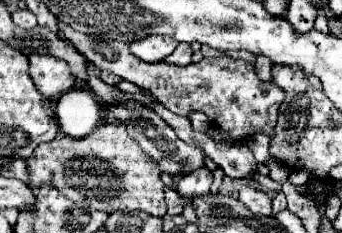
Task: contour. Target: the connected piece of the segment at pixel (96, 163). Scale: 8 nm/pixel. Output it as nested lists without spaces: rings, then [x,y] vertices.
[[[122,123],[98,127],[82,139],[58,135],[54,141],[40,143],[26,163],[32,189],[44,183],[52,183],[68,199],[86,201],[92,209],[98,211],[114,213],[138,209],[154,217],[166,215],[160,169],[148,155],[142,153]]]

